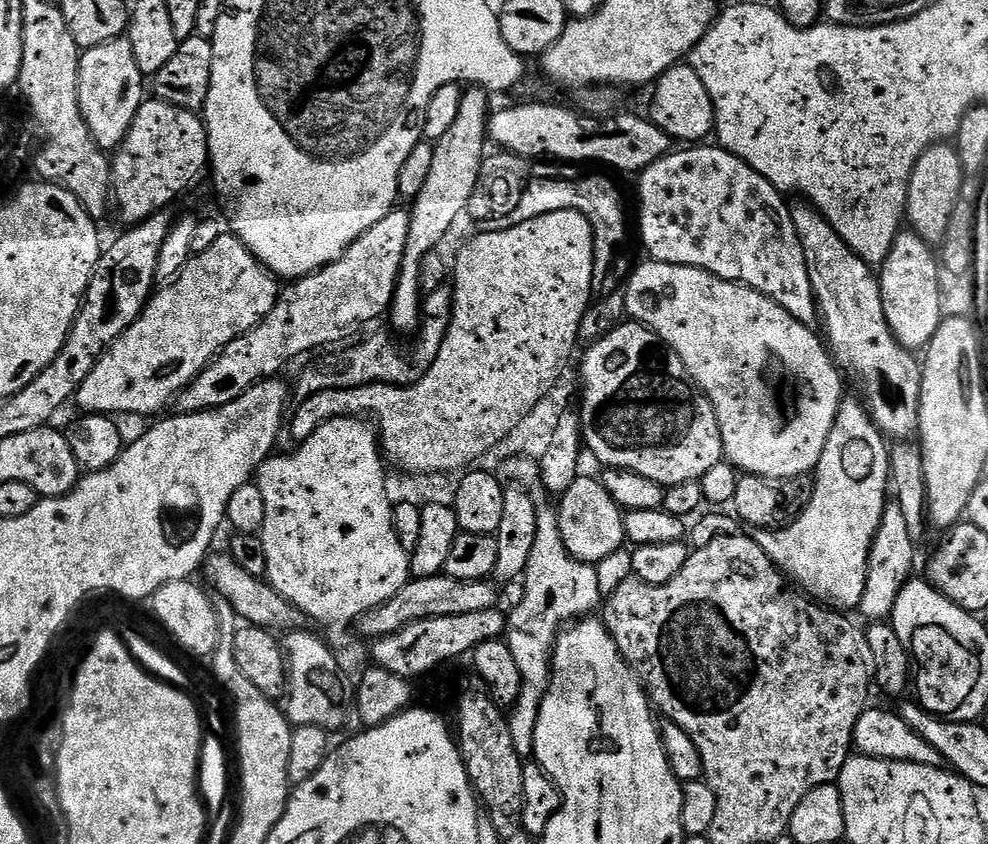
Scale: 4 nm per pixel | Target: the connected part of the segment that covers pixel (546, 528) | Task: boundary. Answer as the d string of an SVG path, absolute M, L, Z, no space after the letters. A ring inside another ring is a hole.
M541 519L540 529L534 542L534 550L530 550L528 569L524 571L522 585L524 584L524 601L510 612L510 627L506 633L506 643L510 646L510 654L514 654L514 662L518 662L518 674L522 674L522 690L518 702L510 709L508 725L510 735L514 737L514 750L522 757L531 757L534 753L534 734L538 726L538 718L542 710L542 702L550 691L552 683L552 652L556 648L556 637L565 626L588 618L592 612L601 607L602 593L598 586L598 574L591 564L583 564L568 555L566 546L562 542L560 525L555 519Z

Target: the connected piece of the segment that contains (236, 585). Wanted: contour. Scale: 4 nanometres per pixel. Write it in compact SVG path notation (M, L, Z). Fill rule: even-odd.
M224 554L224 556L209 555L202 565L202 576L208 579L209 585L207 584L207 587L213 593L216 591L215 595L219 599L230 602L237 617L249 625L269 630L277 630L276 628L300 630L305 627L306 617L304 613L300 612L294 605L289 604L286 598L278 595L272 589L271 584L263 579L246 574L246 570L242 570L242 566L238 566L238 562L234 562L231 554Z

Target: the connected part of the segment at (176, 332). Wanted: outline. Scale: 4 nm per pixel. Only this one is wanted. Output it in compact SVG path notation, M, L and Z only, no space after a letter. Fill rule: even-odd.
M220 236L210 250L191 256L175 282L163 285L148 301L139 318L109 345L86 375L86 380L76 389L74 400L80 403L79 411L113 418L152 416L162 411L223 352L226 345L259 326L271 314L281 291L277 277L256 261L251 250L237 236Z

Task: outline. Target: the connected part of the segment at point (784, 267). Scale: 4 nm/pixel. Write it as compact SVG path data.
M688 146L685 152L669 151L658 162L639 173L640 180L640 236L651 259L667 264L681 264L701 268L723 280L732 280L760 292L772 300L786 314L805 326L818 320L814 290L806 270L806 258L798 230L794 230L792 208L780 197L765 173L754 170L742 158L713 146Z

